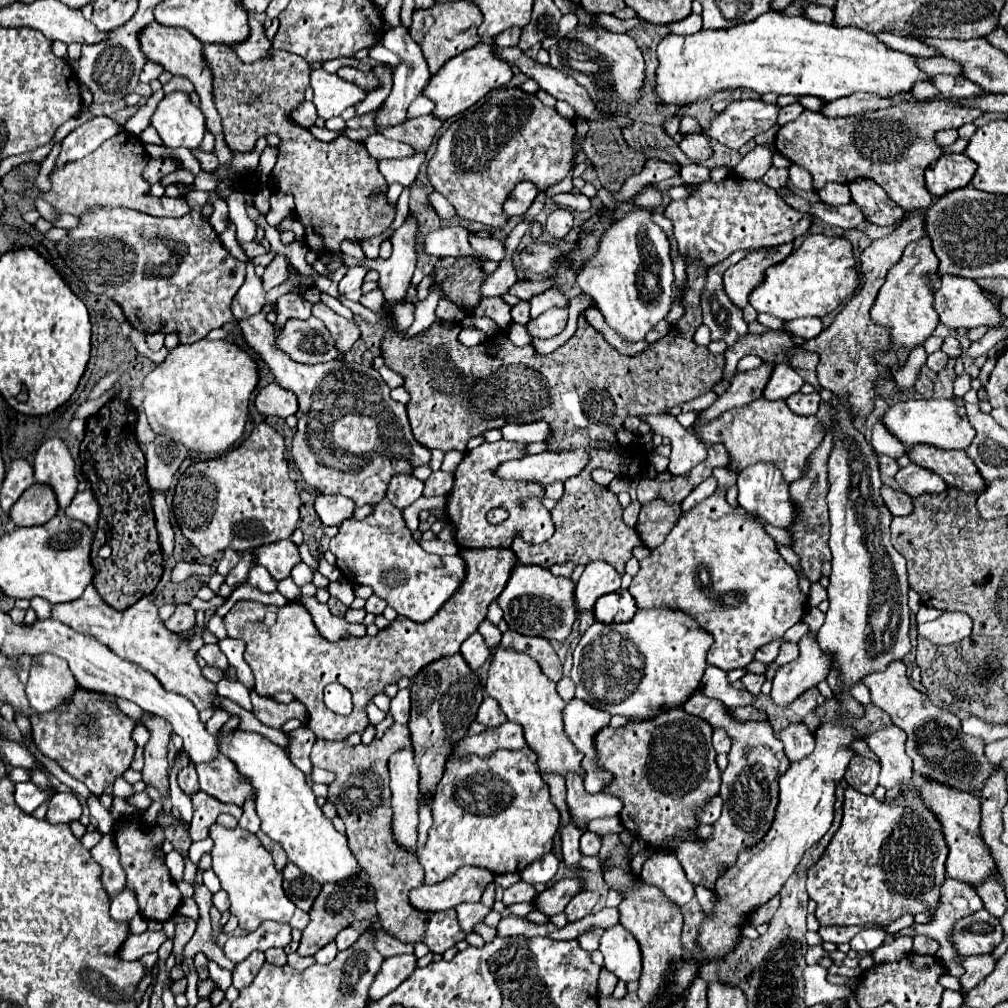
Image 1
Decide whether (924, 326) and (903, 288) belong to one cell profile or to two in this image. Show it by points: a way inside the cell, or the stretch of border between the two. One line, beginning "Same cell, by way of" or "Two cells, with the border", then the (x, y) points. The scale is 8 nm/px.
Same cell, by way of (918, 305)

